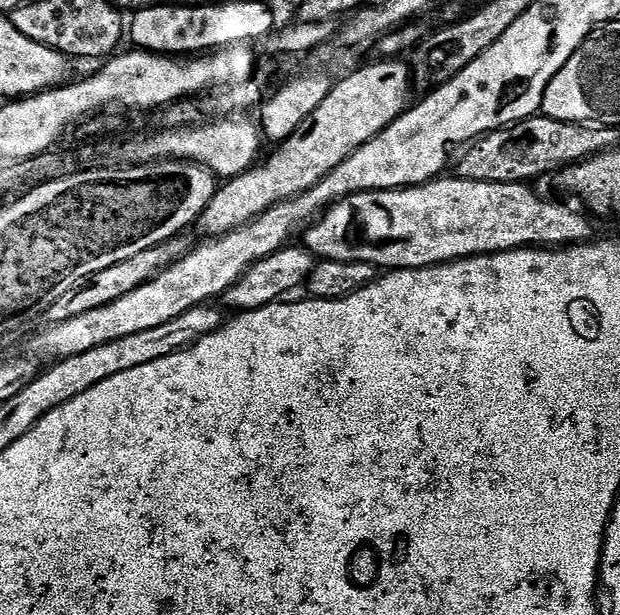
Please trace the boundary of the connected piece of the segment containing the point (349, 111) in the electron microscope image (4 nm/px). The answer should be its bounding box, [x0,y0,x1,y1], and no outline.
[198,59,413,238]

